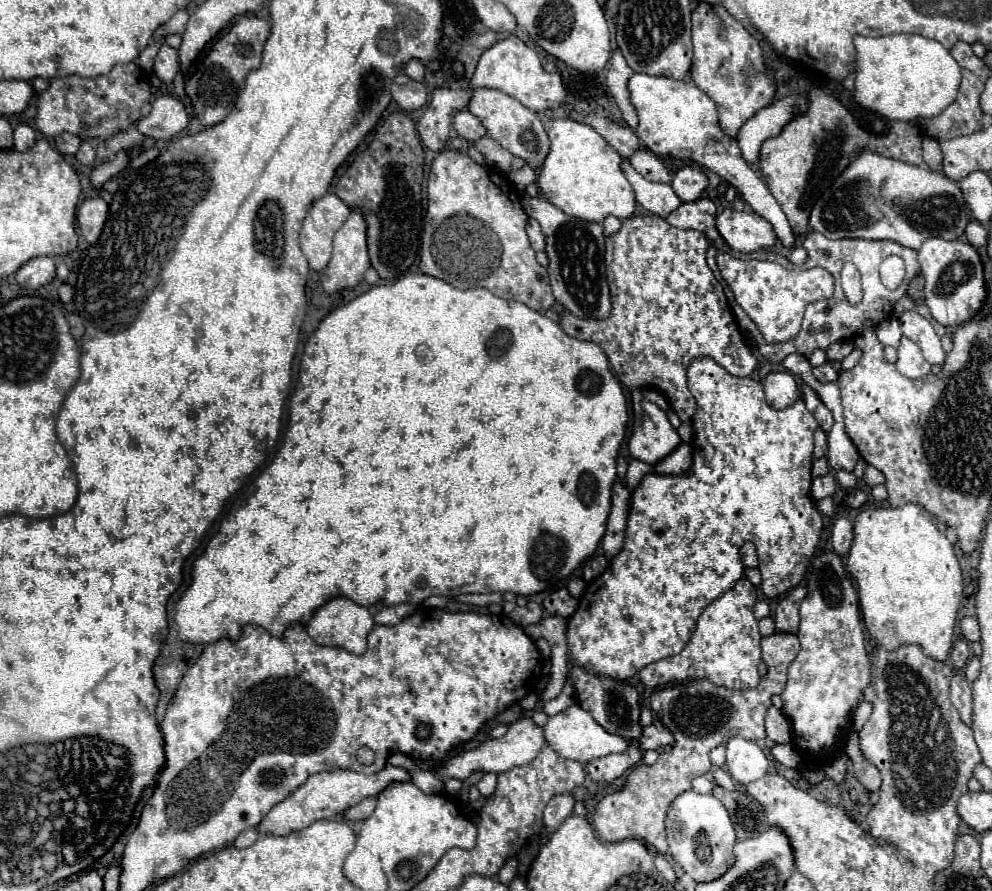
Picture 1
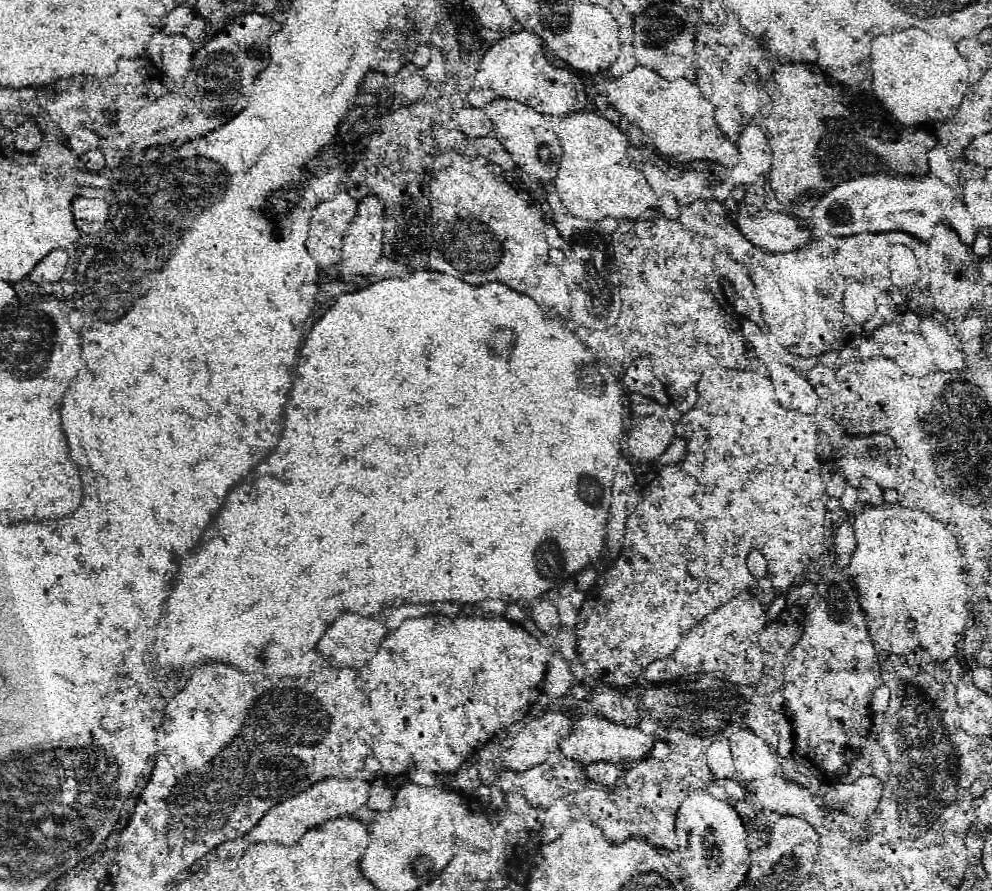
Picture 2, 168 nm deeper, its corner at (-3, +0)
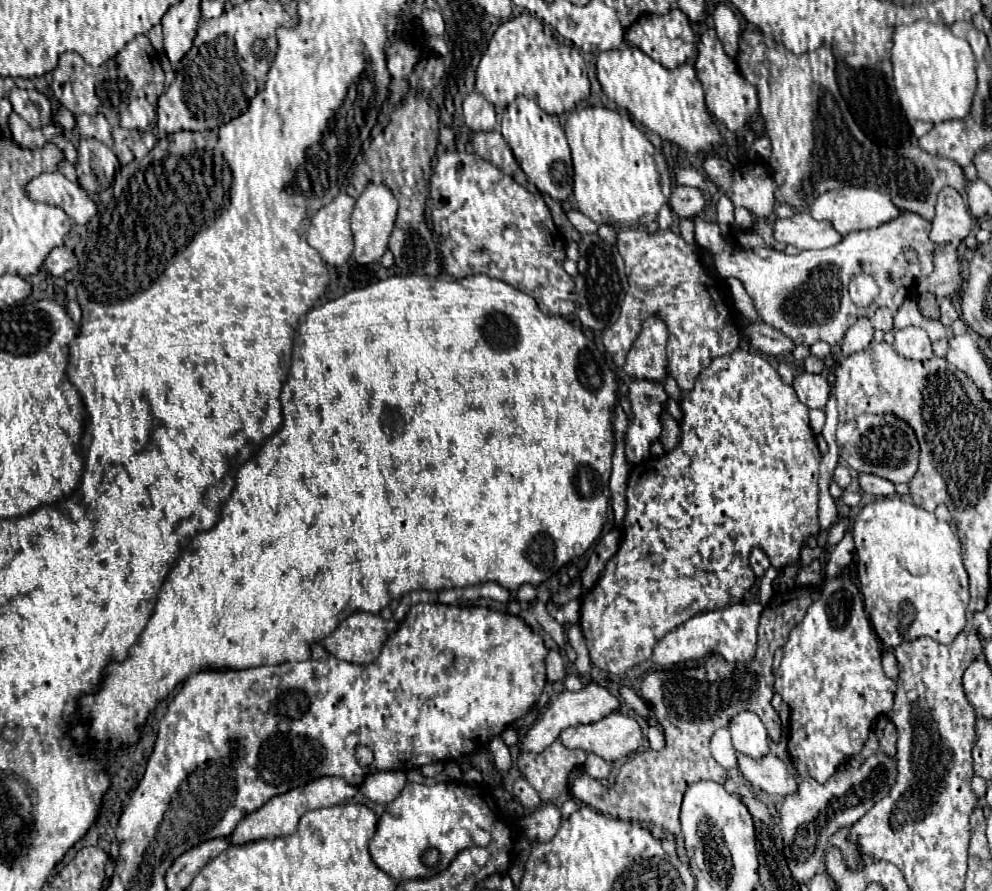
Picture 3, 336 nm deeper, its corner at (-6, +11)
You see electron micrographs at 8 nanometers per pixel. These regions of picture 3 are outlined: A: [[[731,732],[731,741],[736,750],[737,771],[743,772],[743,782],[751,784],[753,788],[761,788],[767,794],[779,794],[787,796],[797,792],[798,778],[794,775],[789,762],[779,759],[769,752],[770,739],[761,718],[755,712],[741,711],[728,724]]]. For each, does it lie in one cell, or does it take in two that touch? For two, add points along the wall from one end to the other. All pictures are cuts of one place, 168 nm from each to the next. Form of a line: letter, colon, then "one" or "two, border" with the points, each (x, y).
A: two, border (736, 751), (738, 750), (743, 754), (756, 758), (769, 752)

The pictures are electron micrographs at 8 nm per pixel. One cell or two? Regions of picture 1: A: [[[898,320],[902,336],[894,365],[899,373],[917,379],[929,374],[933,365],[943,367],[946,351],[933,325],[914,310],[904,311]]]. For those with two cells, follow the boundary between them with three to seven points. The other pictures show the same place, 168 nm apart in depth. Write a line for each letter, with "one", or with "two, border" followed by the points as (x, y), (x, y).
A: two, border (902, 336), (910, 338), (920, 348), (922, 356), (932, 365)

